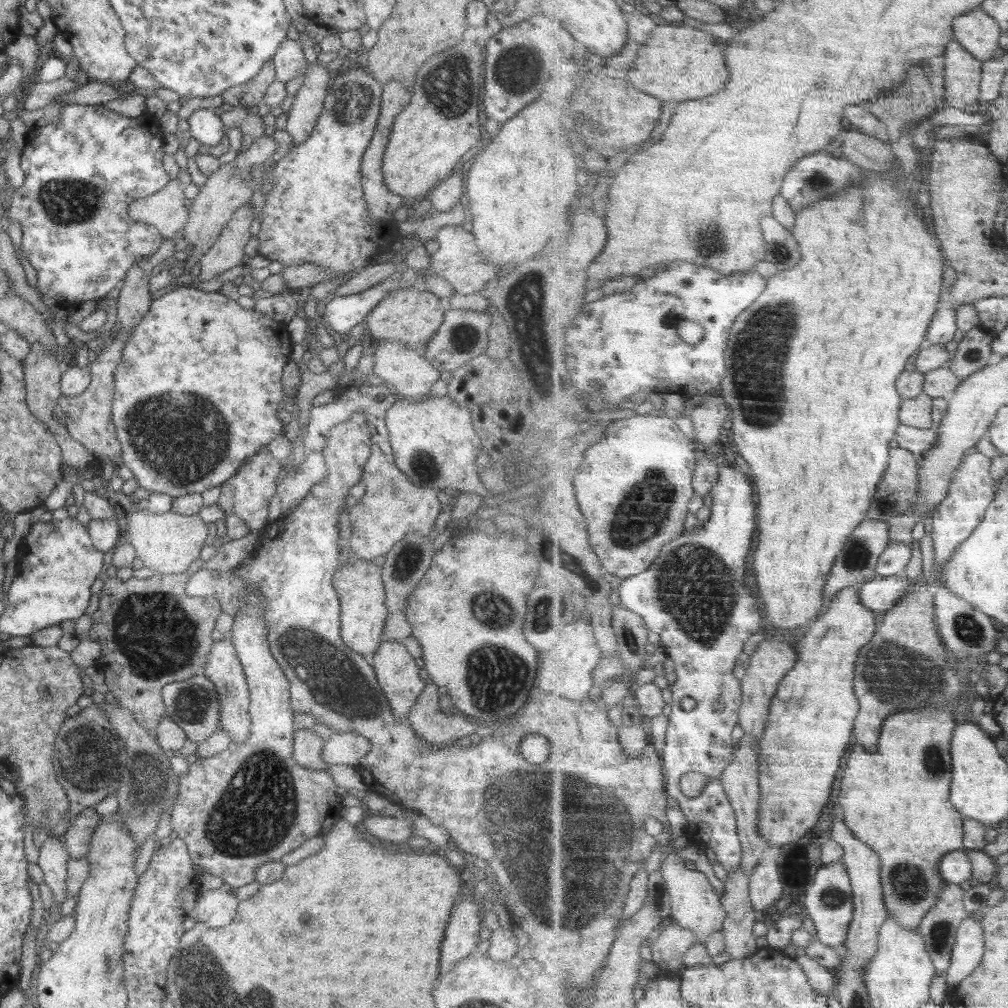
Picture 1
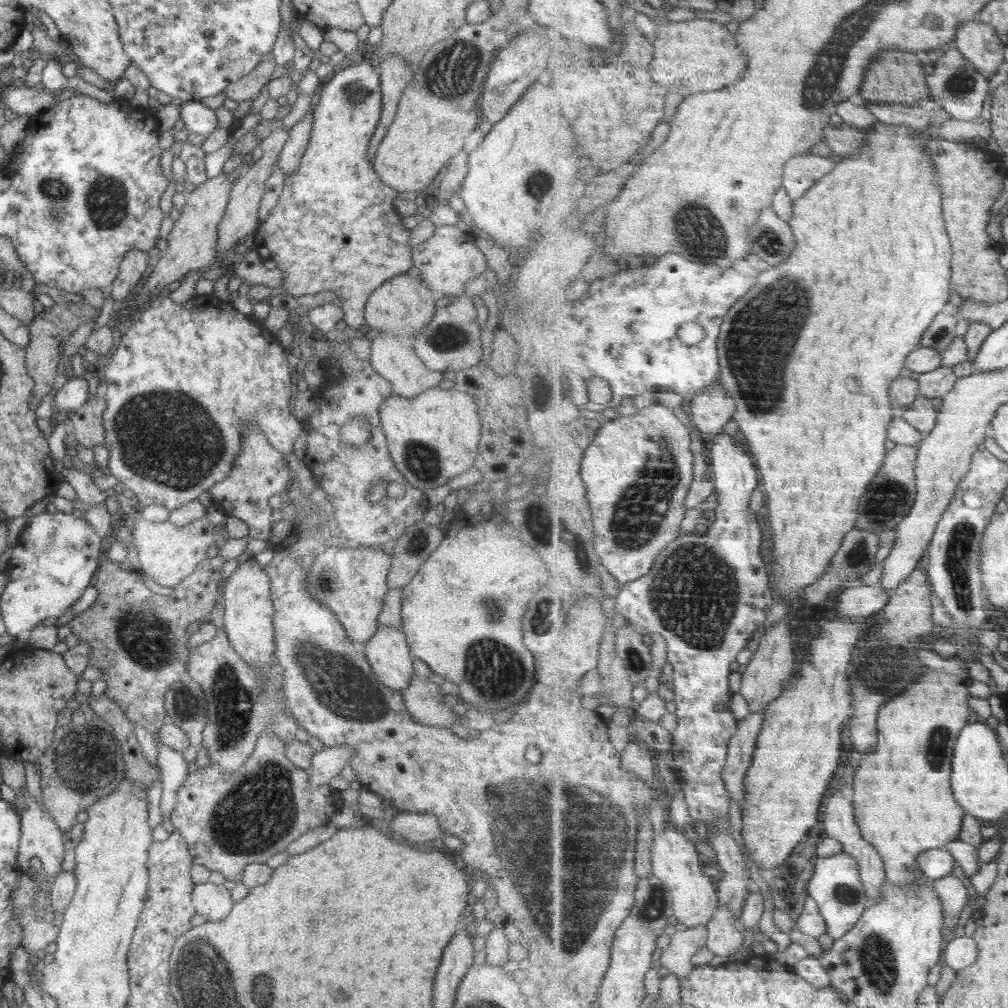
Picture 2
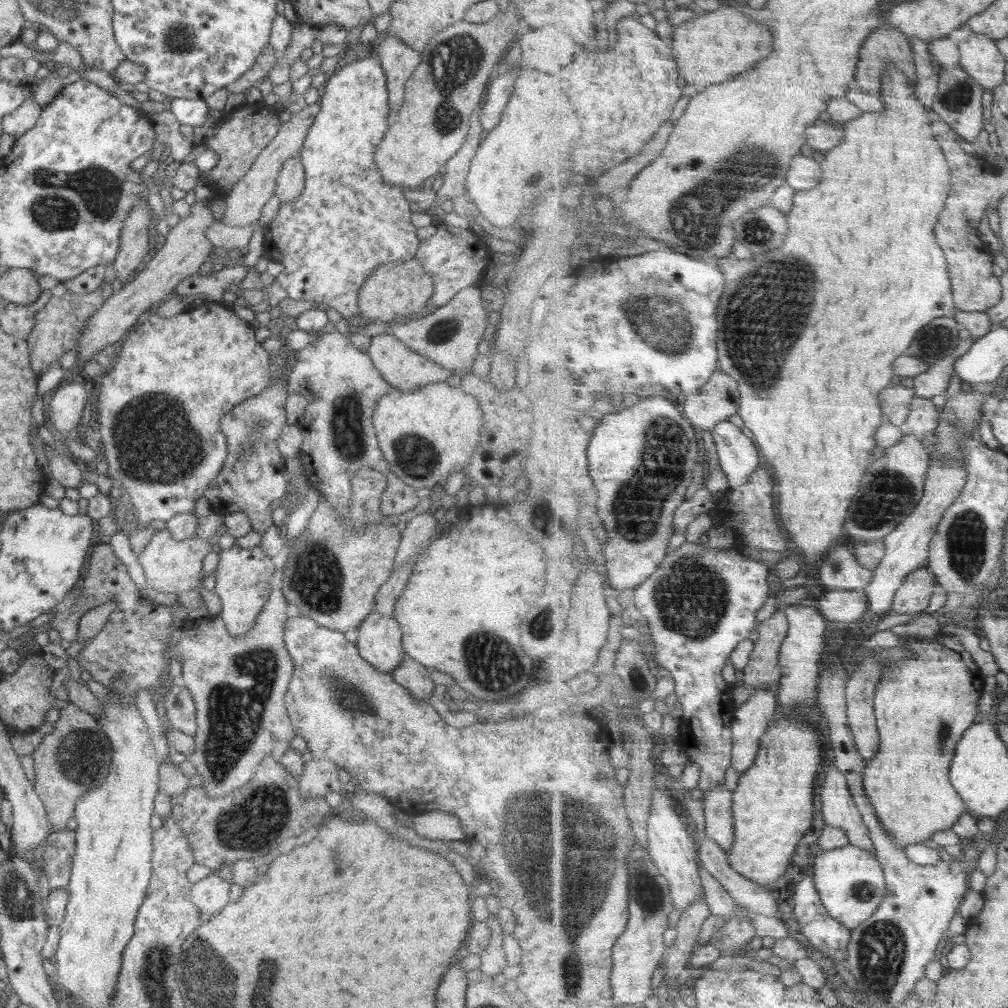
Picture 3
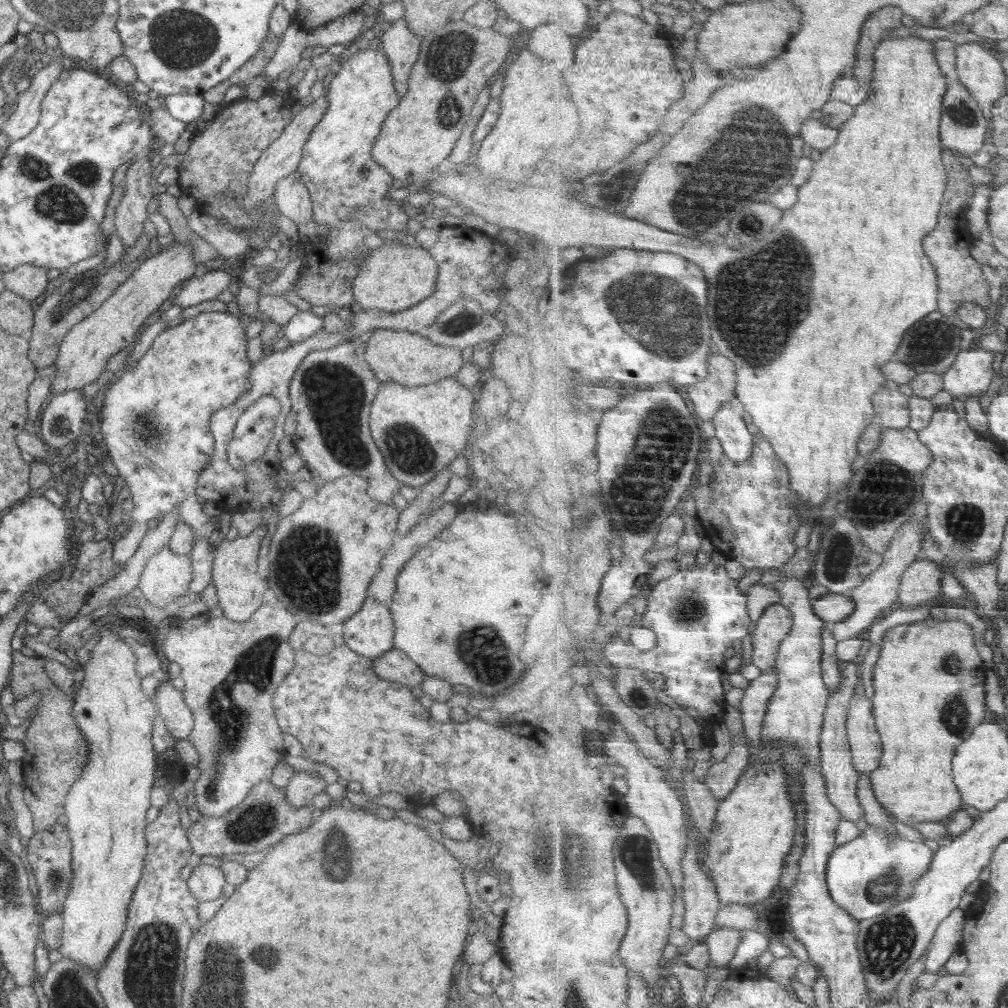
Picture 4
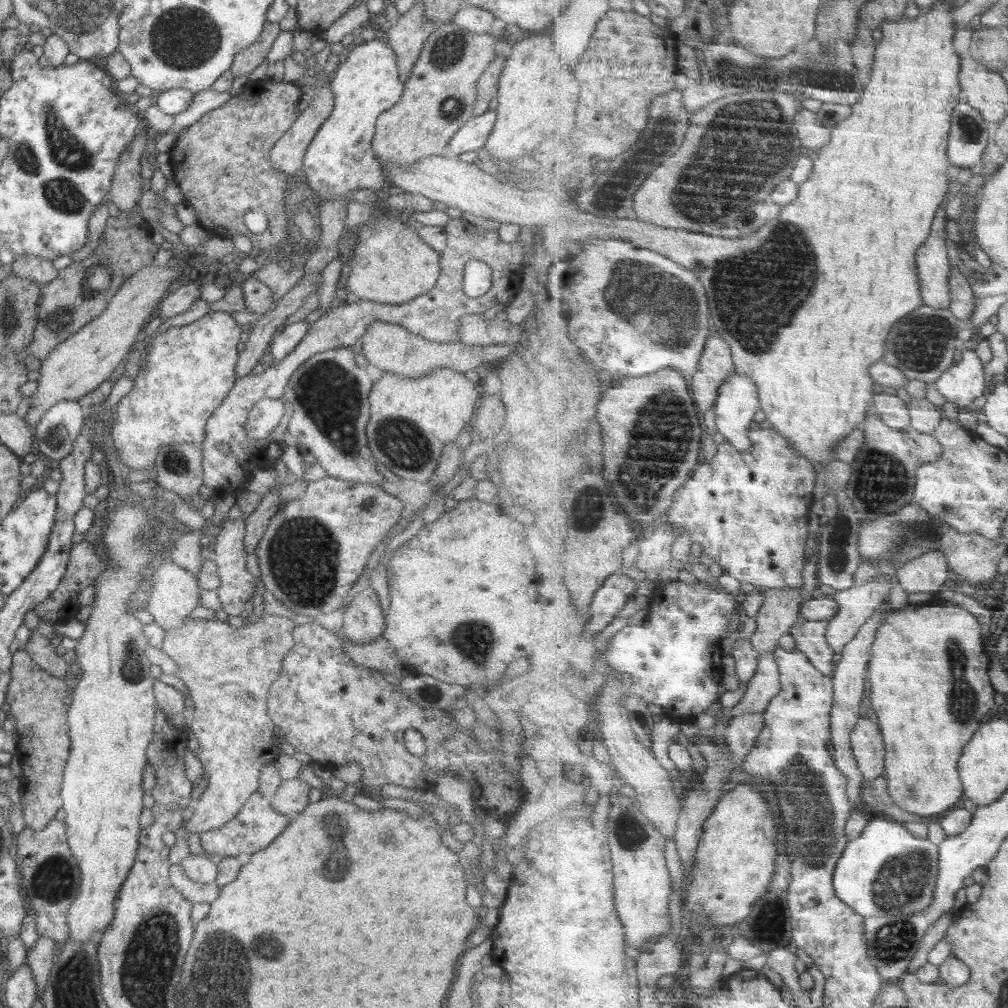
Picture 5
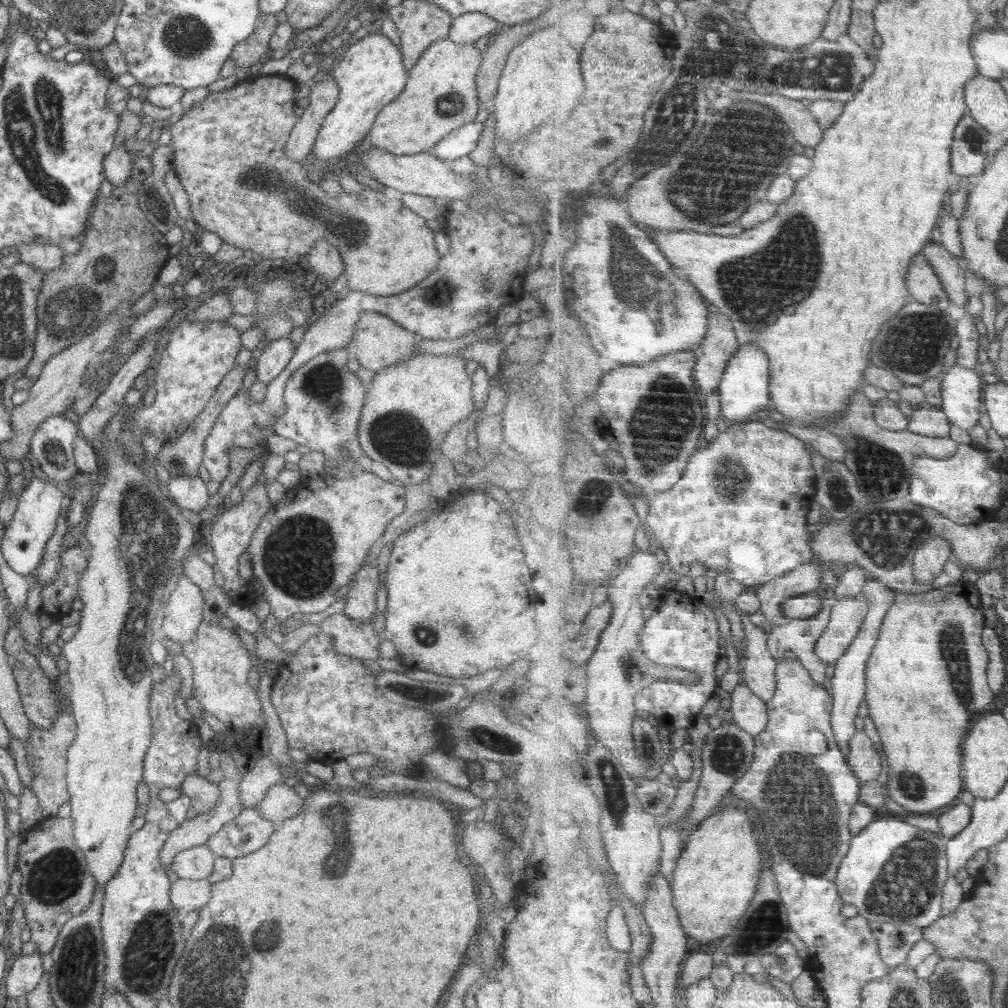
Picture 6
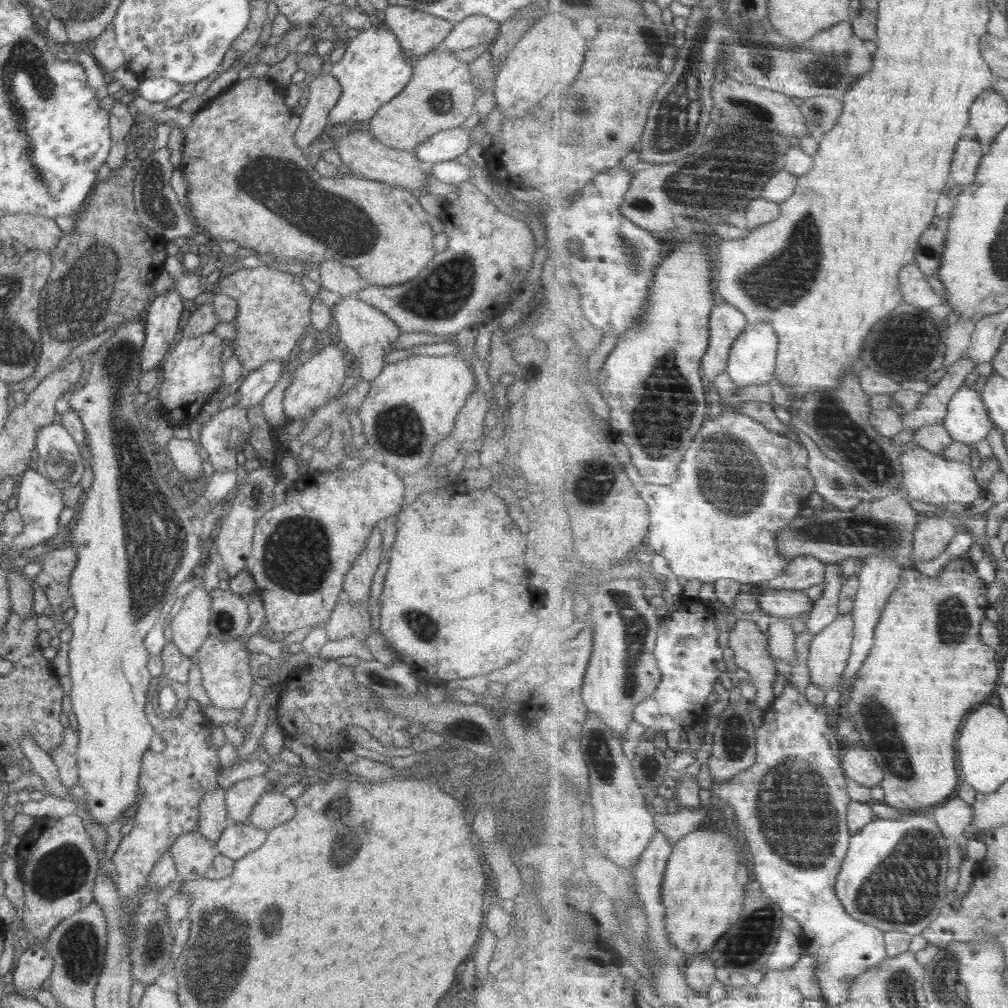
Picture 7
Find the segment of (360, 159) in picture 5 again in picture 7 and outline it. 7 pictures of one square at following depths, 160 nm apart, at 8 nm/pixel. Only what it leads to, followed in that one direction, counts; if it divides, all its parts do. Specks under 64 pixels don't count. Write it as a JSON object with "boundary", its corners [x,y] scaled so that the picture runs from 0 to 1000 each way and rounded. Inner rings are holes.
{"boundary":[[[367,23],[361,30],[357,30],[355,36],[346,39],[340,54],[333,61],[324,63],[323,69],[335,78],[338,86],[337,98],[326,113],[326,123],[335,125],[341,121],[367,119],[377,106],[383,104],[401,89],[401,85],[405,83],[405,79],[409,75],[410,63],[386,29]]]}

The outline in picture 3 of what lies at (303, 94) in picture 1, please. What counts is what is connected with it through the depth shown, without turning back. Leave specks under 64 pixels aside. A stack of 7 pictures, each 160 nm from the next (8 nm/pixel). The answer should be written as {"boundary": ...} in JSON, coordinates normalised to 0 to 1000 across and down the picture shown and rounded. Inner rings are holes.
{"boundary":[[[297,153],[284,159],[273,182],[273,193],[279,200],[289,200],[300,192],[303,184],[303,169]]]}

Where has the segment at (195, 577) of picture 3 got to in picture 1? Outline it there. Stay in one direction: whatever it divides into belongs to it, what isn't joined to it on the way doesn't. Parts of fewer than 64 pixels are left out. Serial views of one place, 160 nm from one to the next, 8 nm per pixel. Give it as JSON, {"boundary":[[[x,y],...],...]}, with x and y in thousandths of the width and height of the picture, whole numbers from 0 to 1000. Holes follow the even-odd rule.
{"boundary":[[[132,503],[126,508],[126,512],[120,518],[122,535],[126,535],[134,544],[137,554],[150,566],[156,569],[182,569],[188,565],[188,562],[197,553],[200,543],[207,531],[207,521],[196,511],[179,511],[172,507],[164,510],[149,510]]]}

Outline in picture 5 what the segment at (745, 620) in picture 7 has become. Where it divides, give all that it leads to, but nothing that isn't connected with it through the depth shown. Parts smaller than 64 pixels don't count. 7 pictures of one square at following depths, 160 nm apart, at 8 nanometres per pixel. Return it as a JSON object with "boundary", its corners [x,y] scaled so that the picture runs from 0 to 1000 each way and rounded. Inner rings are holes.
{"boundary":[[[768,648],[755,650],[750,671],[743,677],[741,688],[733,701],[727,701],[727,710],[742,707],[758,707],[764,696],[774,688],[774,661],[768,653]]]}

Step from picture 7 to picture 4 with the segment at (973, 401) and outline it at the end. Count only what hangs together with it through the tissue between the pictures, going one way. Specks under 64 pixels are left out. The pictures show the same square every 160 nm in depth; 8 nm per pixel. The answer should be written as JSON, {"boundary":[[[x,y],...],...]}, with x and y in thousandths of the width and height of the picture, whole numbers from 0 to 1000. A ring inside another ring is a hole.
{"boundary":[[[974,344],[954,347],[945,364],[938,371],[938,387],[948,394],[980,387],[989,372],[986,350]]]}

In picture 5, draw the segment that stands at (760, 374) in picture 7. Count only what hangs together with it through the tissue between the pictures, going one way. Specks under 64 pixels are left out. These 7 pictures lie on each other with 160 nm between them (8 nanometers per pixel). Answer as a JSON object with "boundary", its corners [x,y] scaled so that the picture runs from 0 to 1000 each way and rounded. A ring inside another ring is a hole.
{"boundary":[[[730,367],[723,377],[716,382],[714,395],[712,395],[708,406],[710,413],[712,413],[710,418],[712,429],[718,431],[721,438],[730,446],[746,446],[748,438],[744,436],[744,429],[751,423],[748,418],[750,411],[757,407],[751,379],[744,372],[739,372]]]}

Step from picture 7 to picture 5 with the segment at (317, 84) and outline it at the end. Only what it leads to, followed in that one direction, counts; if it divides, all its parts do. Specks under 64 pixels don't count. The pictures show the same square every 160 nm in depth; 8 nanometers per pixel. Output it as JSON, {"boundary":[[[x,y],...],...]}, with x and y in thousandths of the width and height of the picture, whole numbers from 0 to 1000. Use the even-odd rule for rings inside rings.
{"boundary":[[[317,83],[307,91],[310,93],[308,105],[296,111],[295,118],[290,125],[268,149],[270,165],[284,173],[296,174],[298,172],[302,151],[331,107],[331,93],[326,85],[320,86]]]}

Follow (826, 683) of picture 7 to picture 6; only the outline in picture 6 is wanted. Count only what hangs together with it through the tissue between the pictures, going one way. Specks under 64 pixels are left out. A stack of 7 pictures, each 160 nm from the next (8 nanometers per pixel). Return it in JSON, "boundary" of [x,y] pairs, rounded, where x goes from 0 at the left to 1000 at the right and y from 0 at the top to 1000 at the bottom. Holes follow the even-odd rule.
{"boundary":[[[858,589],[832,595],[827,602],[824,618],[811,637],[810,649],[819,658],[830,661],[850,635],[862,611],[863,596]]]}

